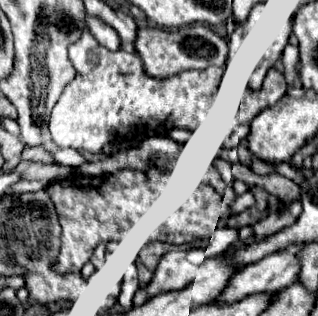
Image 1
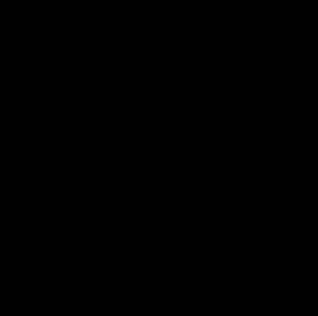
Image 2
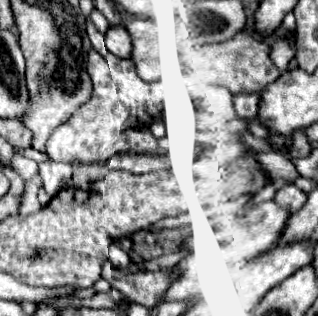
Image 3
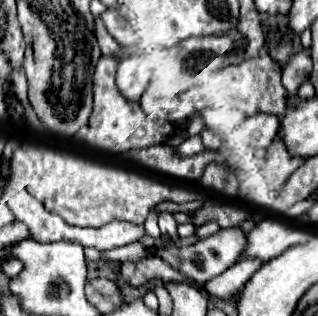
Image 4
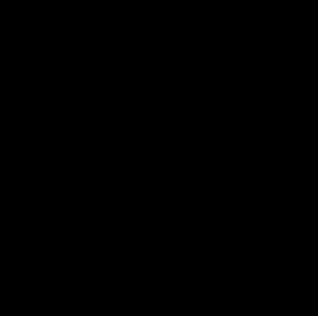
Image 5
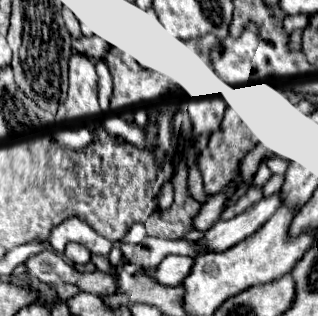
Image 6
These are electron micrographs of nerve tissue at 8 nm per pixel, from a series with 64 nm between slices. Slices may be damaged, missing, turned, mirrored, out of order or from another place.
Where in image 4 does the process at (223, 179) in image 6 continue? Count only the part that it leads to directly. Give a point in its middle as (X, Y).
(280, 167)

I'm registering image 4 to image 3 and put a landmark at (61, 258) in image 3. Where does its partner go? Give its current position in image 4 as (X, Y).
(112, 203)

